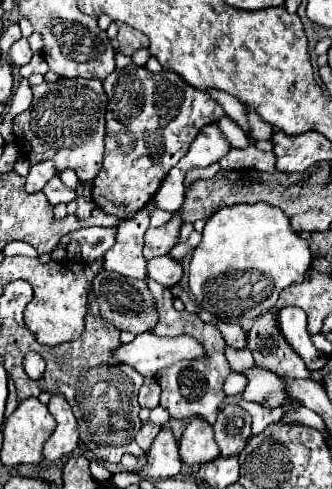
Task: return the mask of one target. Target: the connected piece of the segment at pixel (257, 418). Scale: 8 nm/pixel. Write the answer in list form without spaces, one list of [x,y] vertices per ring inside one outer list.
[[[241,400],[239,405],[245,409],[252,418],[252,430],[249,439],[251,439],[253,435],[263,432],[268,425],[279,421],[285,412],[291,409],[296,410],[302,406],[299,401],[295,403],[290,400],[287,400],[283,406],[271,409],[269,411],[265,411],[265,409],[255,402]]]

